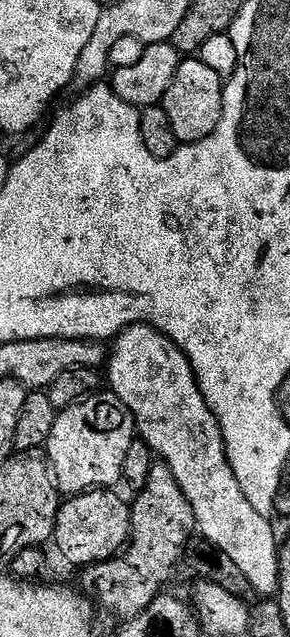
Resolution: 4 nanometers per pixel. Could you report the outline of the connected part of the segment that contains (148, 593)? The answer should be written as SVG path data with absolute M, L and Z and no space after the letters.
M155 462L152 473L148 473L148 481L143 491L137 492L129 504L131 513L131 531L128 546L114 558L87 566L81 572L82 583L80 587L85 594L96 600L99 608L107 607L114 615L119 615L122 621L135 619L152 601L163 594L166 582L174 575L178 563L183 562L184 552L191 539L195 538L198 522L192 513L192 505L188 503L188 497L184 497L184 489L176 485L176 477L172 477L172 469L165 463Z

